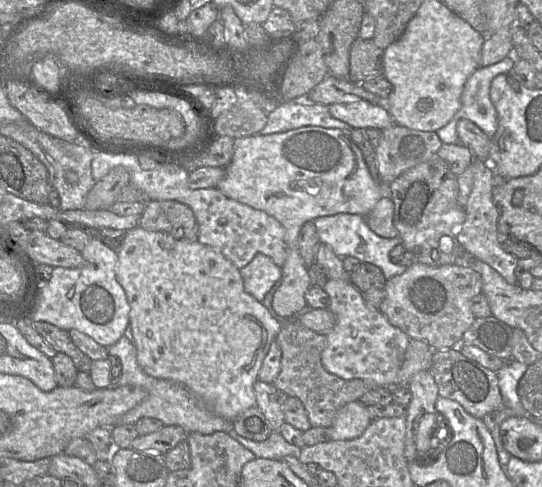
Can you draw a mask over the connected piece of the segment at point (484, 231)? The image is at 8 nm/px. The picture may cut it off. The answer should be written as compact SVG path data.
M475 159L473 166L473 187L465 206L466 218L456 230L456 236L467 255L480 260L496 270L509 284L517 284L515 269L518 258L506 252L501 243L498 219L499 208L493 199L494 170L488 161Z

